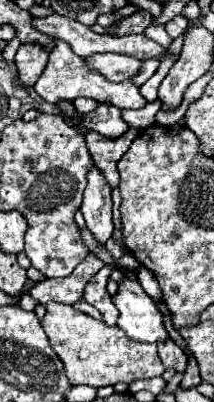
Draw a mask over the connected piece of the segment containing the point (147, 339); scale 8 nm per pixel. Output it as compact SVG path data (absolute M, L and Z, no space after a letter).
M128 277L120 283L118 295L112 297L116 309L120 311L118 327L134 341L142 343L162 343L168 341L168 331L162 321L162 313L156 303L146 295L140 283Z

